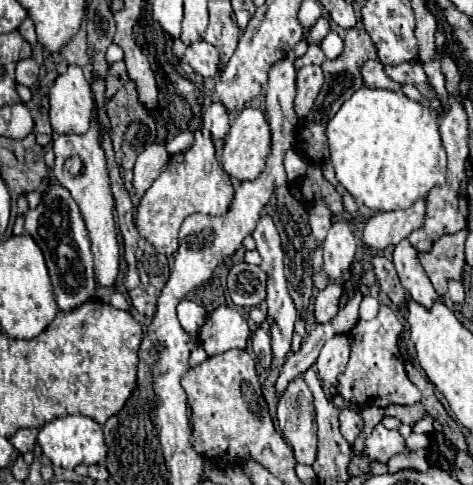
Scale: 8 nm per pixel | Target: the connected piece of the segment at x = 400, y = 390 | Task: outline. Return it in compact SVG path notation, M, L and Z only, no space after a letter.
M381 304L375 320L359 320L355 328L349 332L351 340L351 358L347 368L339 374L337 394L347 402L367 408L367 406L389 406L389 404L405 404L413 406L421 400L419 388L407 378L404 361L399 352L398 339L403 324L397 318L397 312L385 304Z

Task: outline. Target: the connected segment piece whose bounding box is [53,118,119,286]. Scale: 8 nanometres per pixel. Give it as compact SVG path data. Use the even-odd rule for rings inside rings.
M93 118L89 132L83 136L55 136L53 150L55 150L53 174L59 180L59 184L71 192L71 196L79 204L79 210L87 224L99 284L111 286L111 284L115 284L115 278L119 272L119 242L117 242L115 220L113 220L113 196L111 196L111 188L109 188L105 154L99 146L97 120Z

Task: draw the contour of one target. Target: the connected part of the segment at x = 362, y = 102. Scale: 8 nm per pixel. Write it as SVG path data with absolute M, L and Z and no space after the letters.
M363 86L357 90L329 120L327 138L331 150L331 162L339 184L361 204L371 210L399 210L409 208L417 200L423 200L431 188L437 188L445 180L447 158L439 138L439 116L425 104L407 98L403 92L375 90Z

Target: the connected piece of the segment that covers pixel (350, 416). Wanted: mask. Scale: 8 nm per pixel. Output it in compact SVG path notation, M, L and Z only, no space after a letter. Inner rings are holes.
M339 408L339 420L341 420L341 434L351 444L361 432L361 426L363 426L361 418L351 408Z

